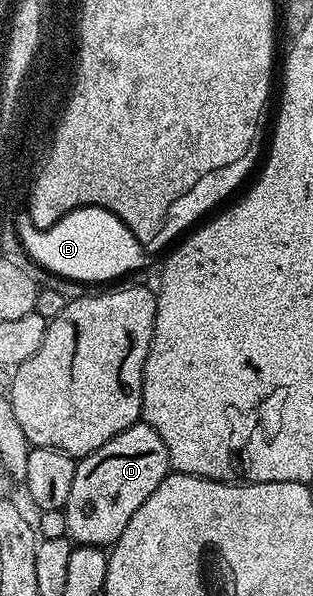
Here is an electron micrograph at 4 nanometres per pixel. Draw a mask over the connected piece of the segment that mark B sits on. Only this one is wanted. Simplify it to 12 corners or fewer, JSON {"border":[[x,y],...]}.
{"border":[[83,206],[46,228],[18,219],[44,270],[86,284],[149,256],[125,223]]}

